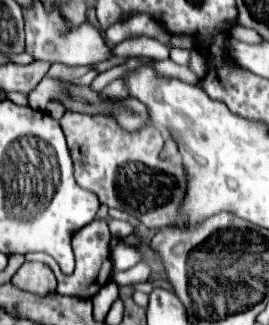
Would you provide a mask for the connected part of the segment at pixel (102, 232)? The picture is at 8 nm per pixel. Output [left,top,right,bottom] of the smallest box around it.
[25,220,113,300]

